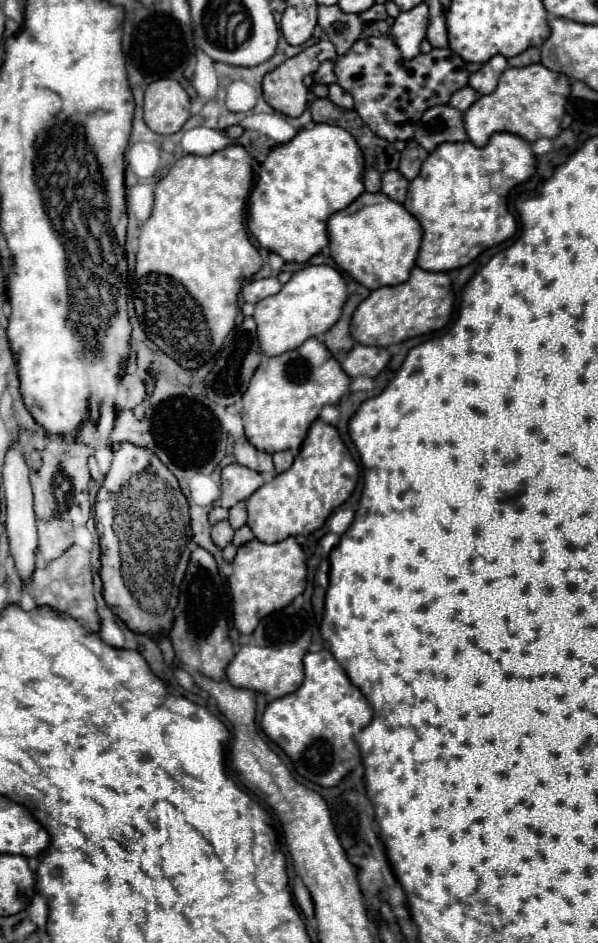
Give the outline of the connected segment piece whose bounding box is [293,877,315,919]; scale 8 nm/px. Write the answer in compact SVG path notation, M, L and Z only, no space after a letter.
M299 877L295 879L293 895L295 895L297 905L299 905L299 907L301 907L301 911L305 913L305 917L307 917L307 919L313 919L313 917L315 917L315 911L313 911L313 899L311 899L311 895L309 895L307 887L303 885L303 881L301 881Z

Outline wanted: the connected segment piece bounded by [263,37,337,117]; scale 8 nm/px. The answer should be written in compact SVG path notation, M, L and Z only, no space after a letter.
M321 39L319 43L315 43L313 47L305 49L303 53L287 59L285 63L281 63L279 67L275 67L273 71L269 71L269 75L265 75L263 79L263 99L279 113L287 115L287 117L299 117L305 107L307 107L307 87L303 83L303 79L307 75L313 75L317 71L317 67L327 61L327 59L335 59L337 53L335 53L335 47L329 39Z

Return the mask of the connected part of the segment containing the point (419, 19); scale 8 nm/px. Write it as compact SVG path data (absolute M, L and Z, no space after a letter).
M425 3L413 7L413 11L401 13L395 19L389 37L399 47L401 59L415 59L419 55L419 45L427 31L427 19L429 19L429 9Z

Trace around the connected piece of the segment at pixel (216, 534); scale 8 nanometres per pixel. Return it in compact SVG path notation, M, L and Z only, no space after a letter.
M219 521L213 525L211 529L211 537L213 537L213 543L219 547L219 549L225 549L231 541L233 541L233 529L227 521Z

